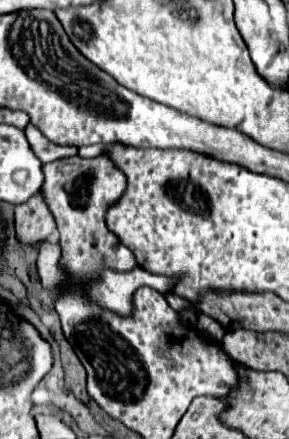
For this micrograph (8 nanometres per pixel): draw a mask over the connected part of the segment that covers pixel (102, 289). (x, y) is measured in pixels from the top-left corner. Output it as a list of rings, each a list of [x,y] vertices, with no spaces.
[[[134,268],[132,272],[112,272],[106,270],[102,274],[102,280],[96,284],[90,284],[88,296],[96,300],[100,306],[110,308],[118,314],[130,312],[130,300],[134,294],[134,288],[138,286],[150,286],[160,292],[168,292],[172,288],[174,280],[166,276],[154,276],[146,272],[144,268]]]

